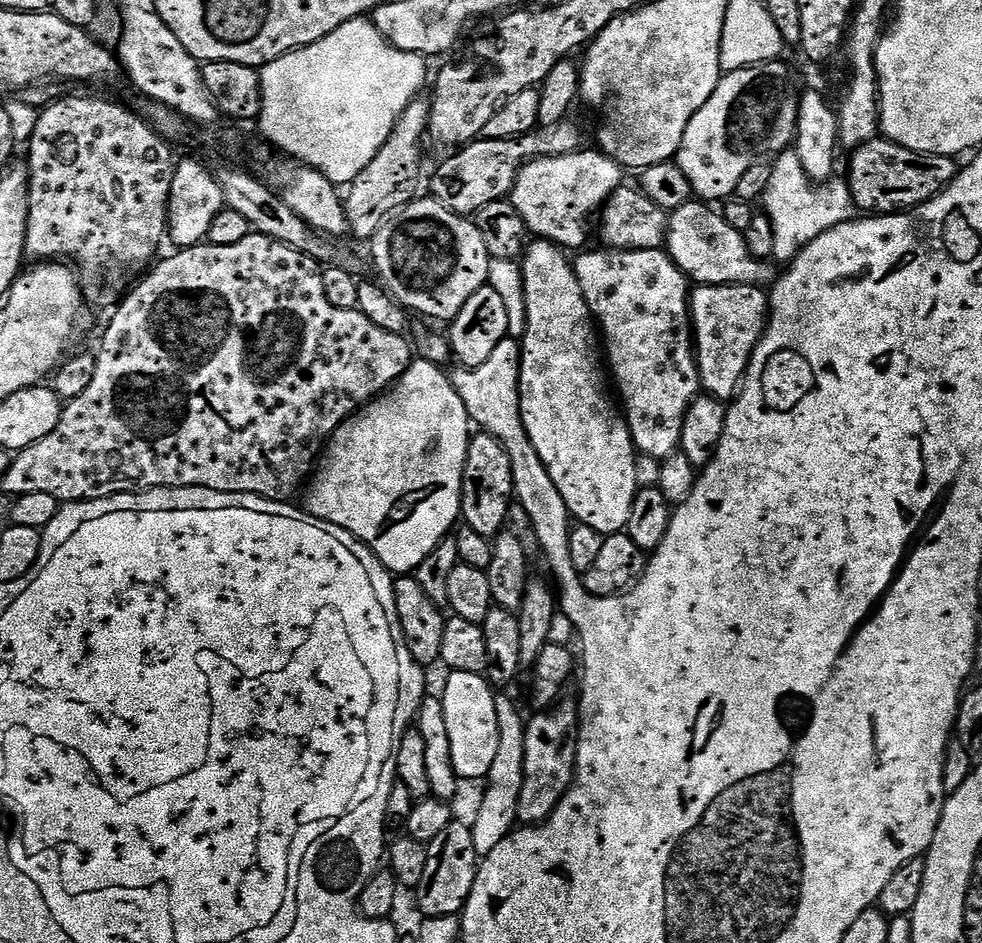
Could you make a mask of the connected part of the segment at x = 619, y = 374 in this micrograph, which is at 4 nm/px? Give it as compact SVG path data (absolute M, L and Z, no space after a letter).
M600 246L597 252L588 251L581 251L577 255L581 256L575 257L576 277L592 312L592 319L598 325L602 348L606 353L606 364L610 369L610 380L614 388L616 383L616 388L620 391L618 400L622 405L622 415L628 421L637 453L652 455L662 462L678 451L686 410L690 410L690 406L702 392L690 319L690 281L682 269L668 257L667 251L659 248L626 250Z

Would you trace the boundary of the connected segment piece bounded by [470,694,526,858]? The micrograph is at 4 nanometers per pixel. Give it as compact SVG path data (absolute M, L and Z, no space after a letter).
M500 694L496 697L498 710L498 755L494 758L494 766L490 766L490 774L483 785L484 797L480 800L480 809L476 812L476 821L470 827L474 838L474 850L477 857L483 858L502 838L511 836L517 827L518 798L522 794L522 778L524 777L524 755L526 754L526 734L524 725L526 716L516 709L510 697Z

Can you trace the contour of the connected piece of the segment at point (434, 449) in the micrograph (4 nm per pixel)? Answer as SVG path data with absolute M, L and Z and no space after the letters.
M419 358L413 359L412 365L397 378L396 383L388 391L380 393L375 400L365 404L360 411L353 412L347 420L341 422L334 429L322 449L322 455L307 481L306 491L303 493L305 496L302 507L308 515L313 516L315 520L330 522L349 532L355 540L362 541L364 545L371 548L380 563L392 574L415 573L422 558L426 558L426 554L430 554L430 550L434 550L434 546L438 546L438 542L442 542L445 536L457 527L458 521L461 519L462 474L466 466L470 421L462 398L458 398L458 390L452 384L449 373L447 371L444 373L444 371L445 369L441 365L431 364L430 361Z

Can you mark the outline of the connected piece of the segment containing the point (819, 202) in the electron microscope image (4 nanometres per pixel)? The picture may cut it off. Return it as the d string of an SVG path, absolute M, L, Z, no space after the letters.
M788 148L775 157L775 164L766 184L764 194L764 214L769 218L773 230L773 252L771 257L781 264L791 263L798 252L814 238L832 229L834 225L844 224L855 219L858 214L853 195L850 194L847 179L836 176L821 184L809 179L795 149Z

